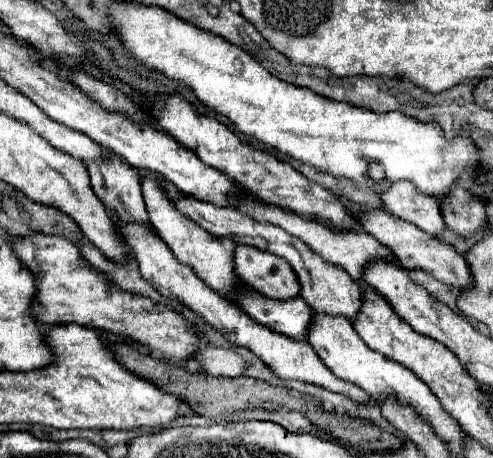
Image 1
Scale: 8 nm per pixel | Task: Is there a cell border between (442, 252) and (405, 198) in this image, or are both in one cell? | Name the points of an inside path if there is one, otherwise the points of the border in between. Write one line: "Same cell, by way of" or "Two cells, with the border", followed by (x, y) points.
Two cells, with the border (384, 209), (387, 209), (393, 216), (397, 216), (397, 218), (409, 222), (409, 224), (414, 224), (423, 232), (428, 232), (431, 236), (440, 237)

